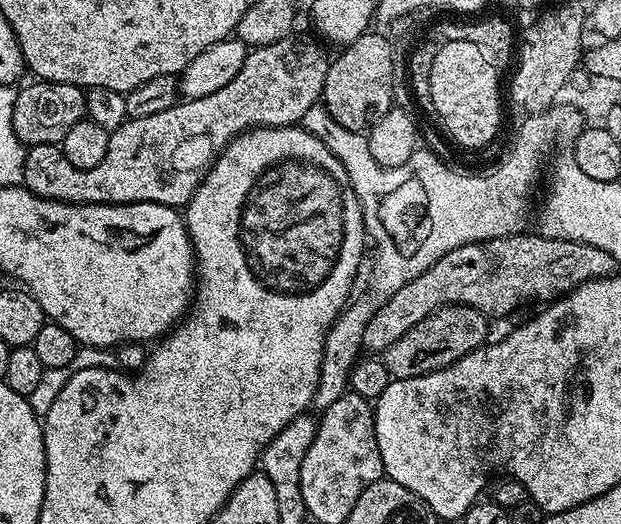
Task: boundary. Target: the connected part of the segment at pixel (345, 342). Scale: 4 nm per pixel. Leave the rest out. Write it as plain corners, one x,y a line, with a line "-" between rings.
320,103
311,106
311,110
303,114
299,122
300,127
322,140
331,150
331,154
335,154
335,158
347,170
349,185
353,187
353,193
359,198
365,215
368,239
372,247
373,244
377,247
377,257
373,260
373,288
377,292
367,293
365,300
354,299
338,316
325,339
325,359
321,361
317,389
313,395
313,404
318,409
324,410
327,406
331,406
331,402
337,401
349,388
349,371
354,368
363,350
361,335
367,322
371,322
375,310
384,302
385,297
395,294
399,286
407,286
411,278
419,278
423,270
435,266
435,262
439,262
443,254
459,246
478,244
500,236
511,236
518,231
517,216
525,212
525,199
528,198
529,191
537,180
537,171
540,170
549,148
558,144
559,147
568,149
583,127
582,116
571,105
558,104
546,108
544,112
526,115
524,119
521,129
517,132
513,152
506,154
505,161
494,172
460,172
459,169
444,164
435,153
428,152
425,146
418,147
417,151
411,154
411,158
403,162
403,166
381,168
375,162
375,158
371,158
369,138
365,132
352,132
339,126
339,122
335,122
335,118
331,118
331,114

